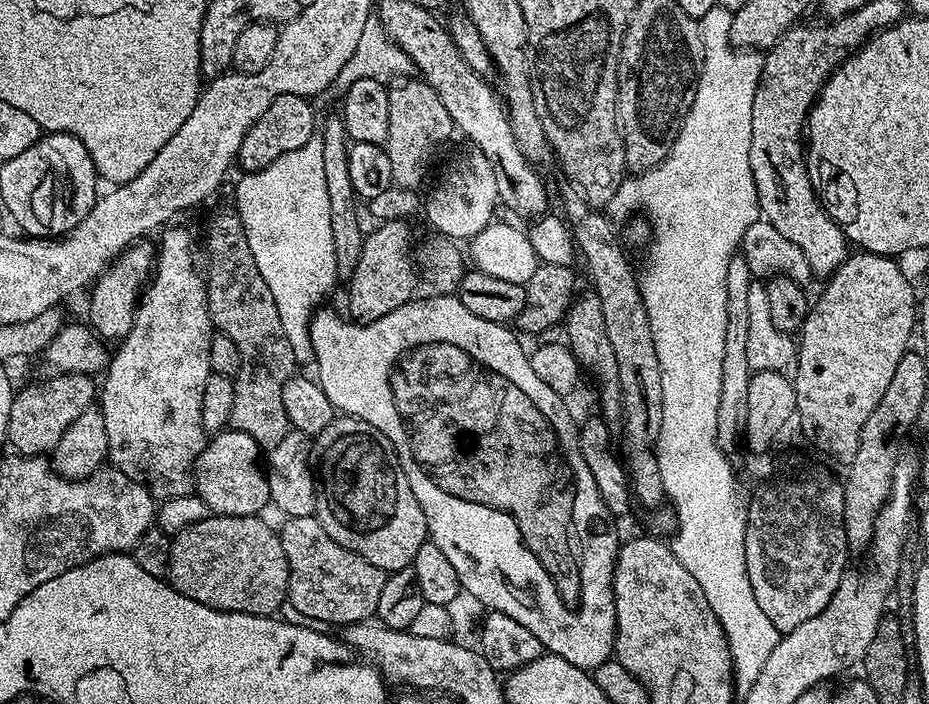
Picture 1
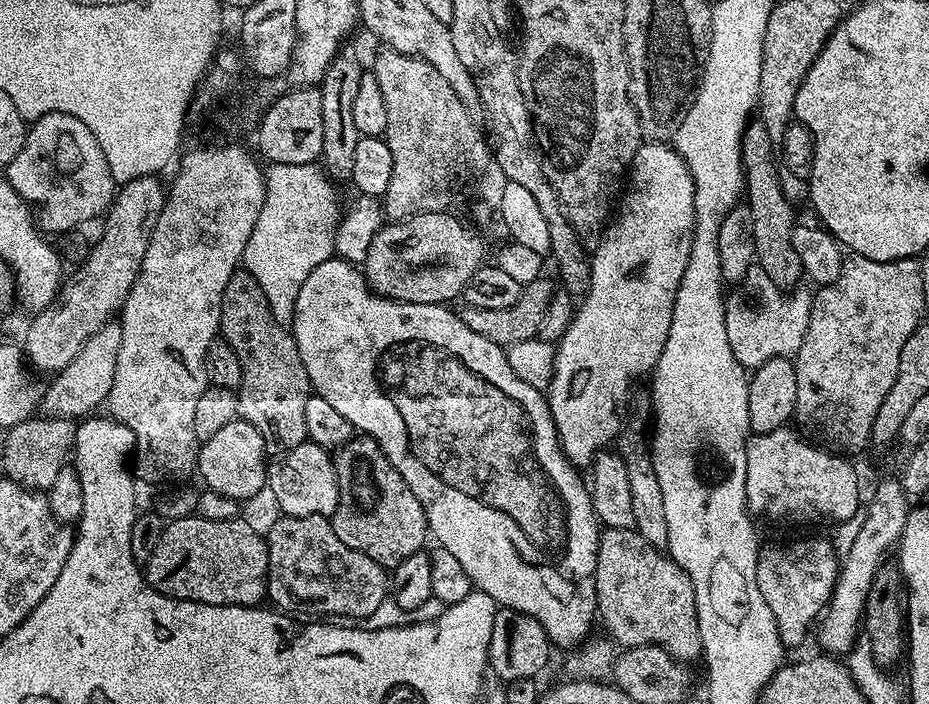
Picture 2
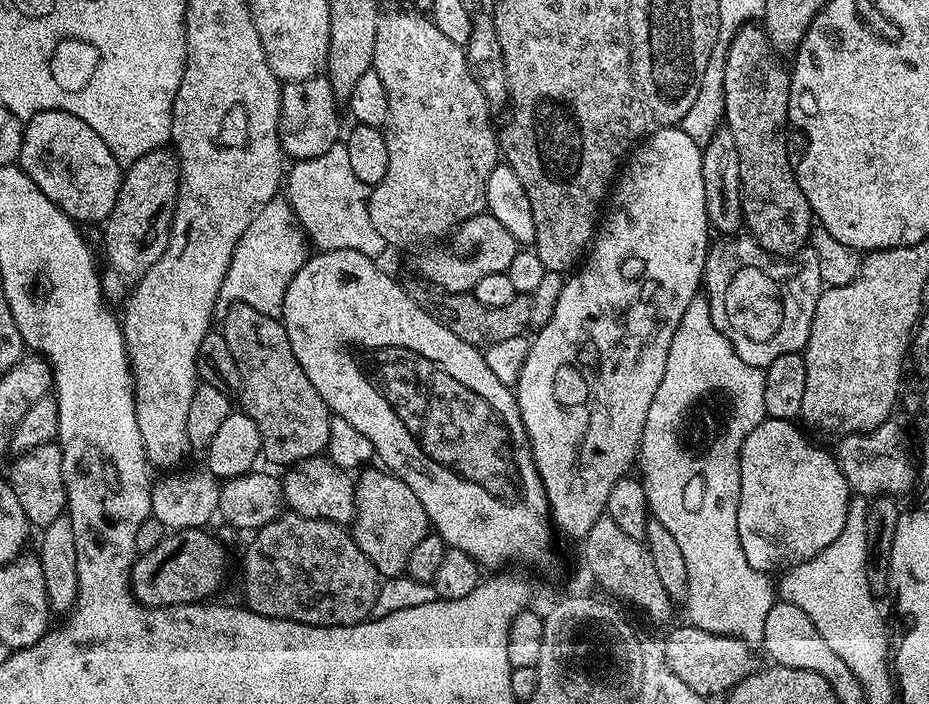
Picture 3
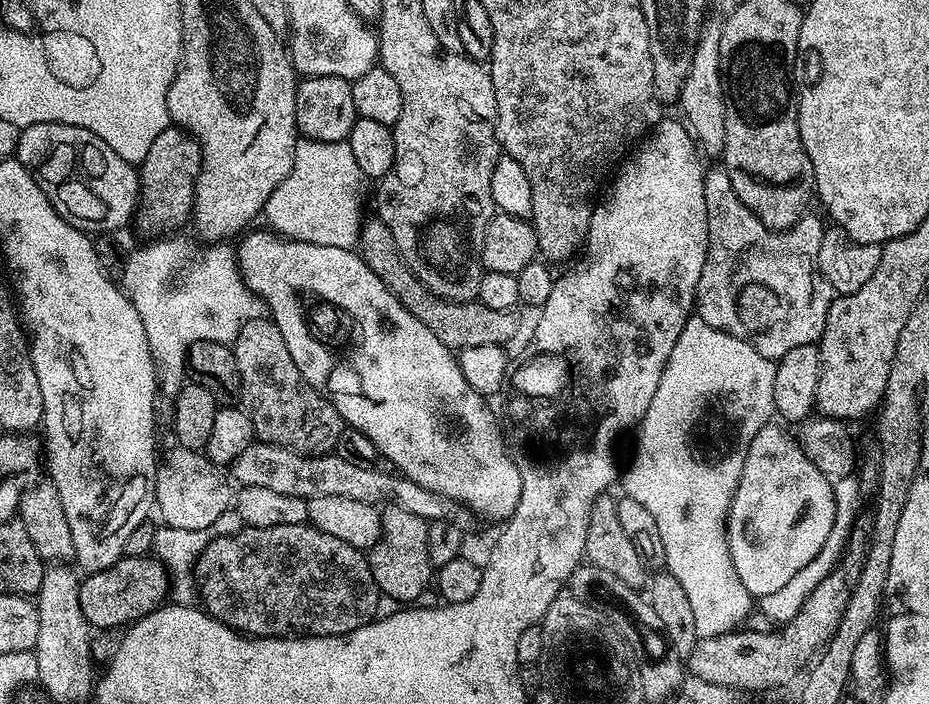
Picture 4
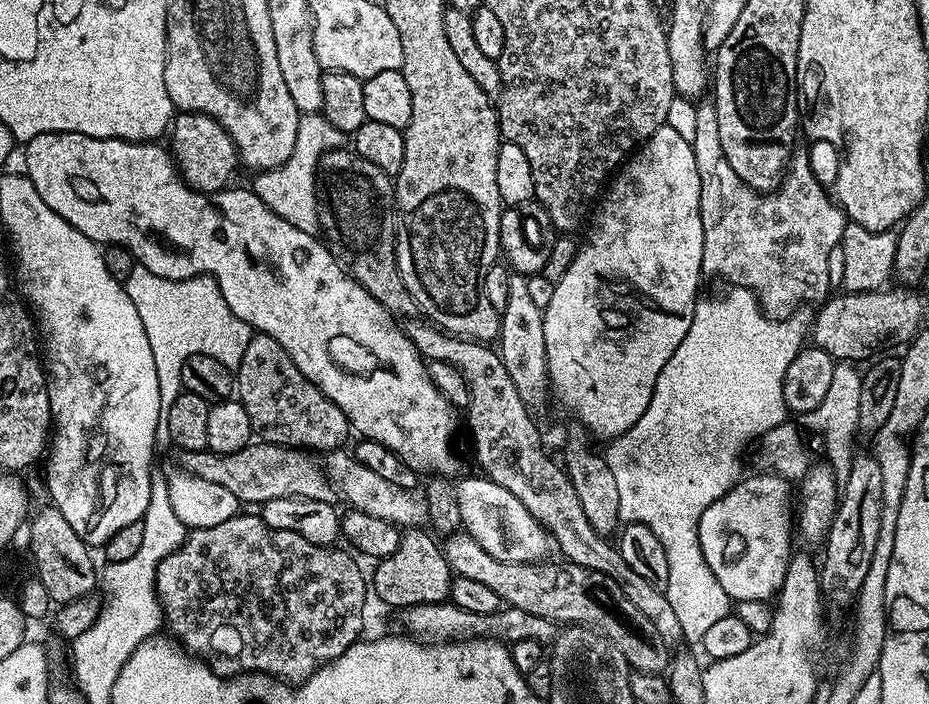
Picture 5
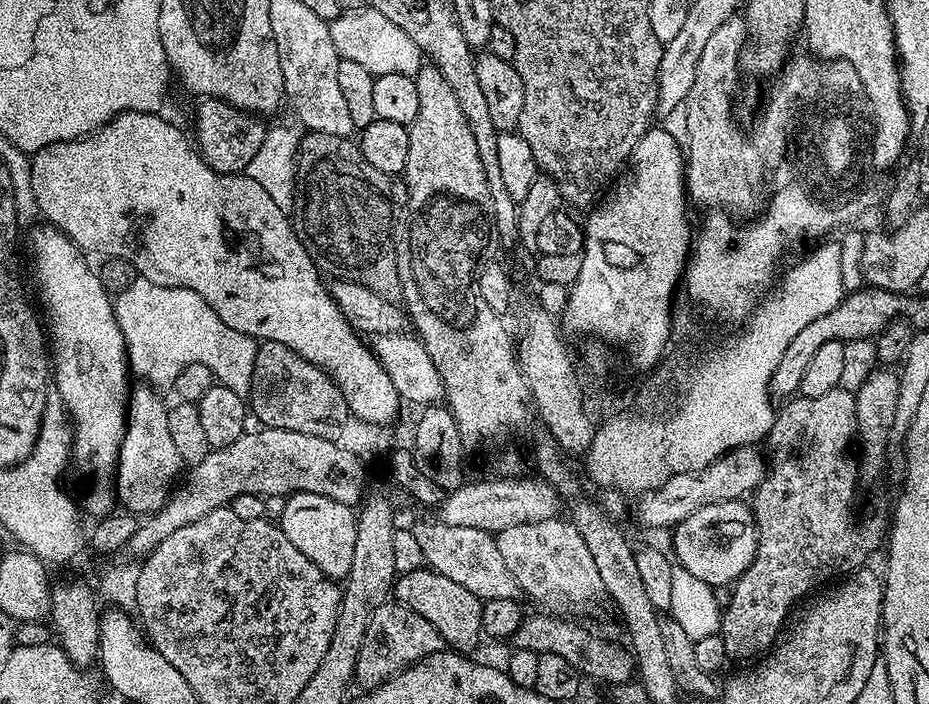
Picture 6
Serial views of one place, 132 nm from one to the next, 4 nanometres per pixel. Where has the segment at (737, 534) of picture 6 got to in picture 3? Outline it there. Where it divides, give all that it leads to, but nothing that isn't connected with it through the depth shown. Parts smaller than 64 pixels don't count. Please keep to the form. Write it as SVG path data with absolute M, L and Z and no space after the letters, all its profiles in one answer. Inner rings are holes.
M765 418L761 424L754 426L754 430L750 430L750 434L746 434L746 442L742 442L742 450L740 451L740 497L738 498L738 538L742 542L742 554L746 554L746 562L750 562L750 566L754 566L756 572L765 574L775 572L776 574L781 570L789 569L792 565L805 563L834 542L834 538L842 533L842 528L846 524L850 489L842 470L838 466L835 455L829 449L827 452L826 449L811 444L795 428L796 426L790 420Z

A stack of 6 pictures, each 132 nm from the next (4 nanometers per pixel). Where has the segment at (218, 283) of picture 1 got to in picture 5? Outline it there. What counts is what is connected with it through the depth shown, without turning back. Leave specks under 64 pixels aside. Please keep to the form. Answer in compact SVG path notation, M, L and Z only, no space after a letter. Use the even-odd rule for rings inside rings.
M253 335L250 346L246 346L246 354L242 354L242 362L234 370L234 392L246 414L250 414L253 433L263 443L283 444L285 448L299 450L314 448L319 454L327 454L339 449L343 445L340 443L350 433L346 414L342 414L340 407L326 398L326 394L322 394L322 390L318 390L318 386L314 386L314 382L310 382L310 378L306 378L298 366L294 366L290 354L286 354L286 350L282 350L272 336Z

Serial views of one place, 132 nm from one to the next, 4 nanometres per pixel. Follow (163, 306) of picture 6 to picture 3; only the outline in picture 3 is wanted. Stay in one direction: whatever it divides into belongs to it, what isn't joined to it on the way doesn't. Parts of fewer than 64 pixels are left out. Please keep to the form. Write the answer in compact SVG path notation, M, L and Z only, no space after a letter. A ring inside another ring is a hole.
M287 199L271 200L262 206L262 214L250 222L230 258L230 266L220 291L221 301L225 305L254 306L254 310L267 316L283 317L286 290L294 274L298 274L298 270L302 270L308 261L309 255L309 241Z

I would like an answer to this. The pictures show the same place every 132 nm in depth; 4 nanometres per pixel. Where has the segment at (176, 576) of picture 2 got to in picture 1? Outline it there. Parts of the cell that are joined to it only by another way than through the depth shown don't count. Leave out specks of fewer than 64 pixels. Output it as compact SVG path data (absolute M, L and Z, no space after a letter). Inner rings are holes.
M209 514L202 522L186 526L171 537L166 579L186 598L202 602L223 612L241 612L255 616L276 616L288 599L288 563L282 551L280 533L260 516L218 516Z

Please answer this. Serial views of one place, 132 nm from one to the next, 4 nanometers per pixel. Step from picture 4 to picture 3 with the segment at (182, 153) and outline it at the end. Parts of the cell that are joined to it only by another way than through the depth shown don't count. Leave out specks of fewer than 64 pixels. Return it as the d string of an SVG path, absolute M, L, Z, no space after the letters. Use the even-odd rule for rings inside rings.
M155 148L150 154L138 158L138 162L127 165L114 210L110 210L108 219L102 224L104 260L102 256L100 289L104 292L105 300L123 301L146 274L146 270L150 270L150 266L162 258L170 238L179 189L180 161L176 159L175 151Z

